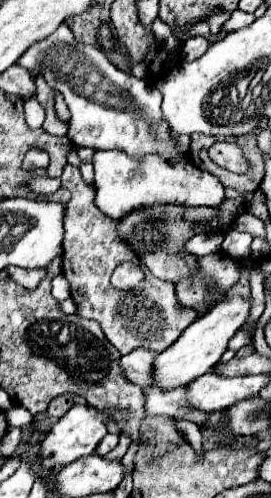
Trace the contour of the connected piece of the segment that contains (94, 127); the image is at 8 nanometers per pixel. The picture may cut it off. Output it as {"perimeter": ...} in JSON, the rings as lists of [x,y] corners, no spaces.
{"perimeter":[[[65,22],[55,34],[35,42],[17,64],[29,72],[37,72],[53,90],[65,96],[71,110],[66,136],[75,146],[121,150],[139,160],[151,152],[159,152],[167,158],[183,156],[177,152],[175,138],[161,118],[161,92],[147,86],[145,80],[119,70],[99,48],[75,40]]]}

